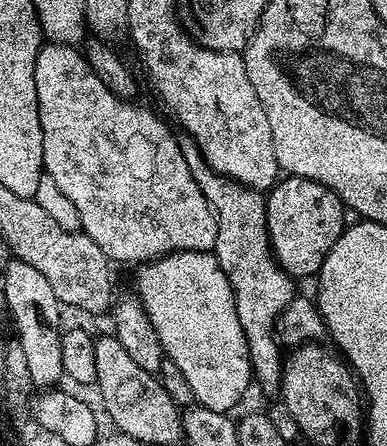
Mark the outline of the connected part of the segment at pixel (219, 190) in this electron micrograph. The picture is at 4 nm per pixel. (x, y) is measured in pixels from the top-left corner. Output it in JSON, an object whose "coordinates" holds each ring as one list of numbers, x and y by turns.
{"coordinates":[[196,147,186,148,185,158,195,183,199,183,199,191,203,191,217,217,217,234,211,251,219,259,223,275,227,275,231,283,235,311,247,339,252,380,256,388,258,385,263,392,276,394,281,388,283,349,273,335,273,325,295,296,295,281,282,271,281,264,273,255,273,248,269,246,265,226,265,197,258,190,249,189,246,185,232,181,230,177,213,172]]}

